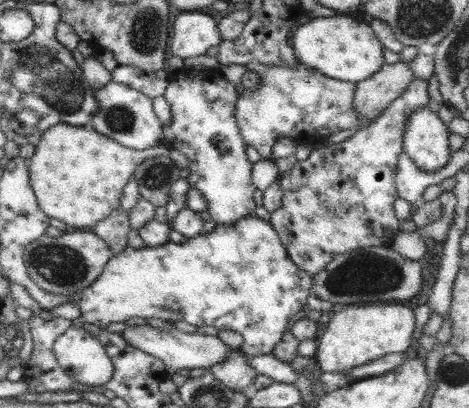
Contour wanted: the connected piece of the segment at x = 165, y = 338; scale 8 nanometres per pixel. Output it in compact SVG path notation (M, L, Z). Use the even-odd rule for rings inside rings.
M146 325L128 326L121 333L122 338L126 343L130 343L132 347L144 351L162 360L168 375L178 372L178 369L200 369L209 370L216 363L224 360L232 347L224 343L218 336L205 335L198 332L185 333L177 328L162 330L156 327Z

